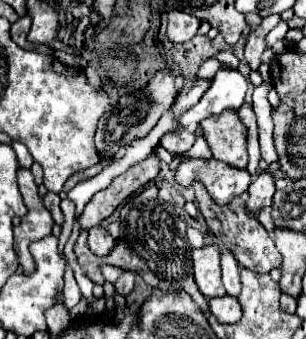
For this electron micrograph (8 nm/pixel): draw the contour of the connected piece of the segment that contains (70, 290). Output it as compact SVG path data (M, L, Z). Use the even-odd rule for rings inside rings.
M68 265L66 273L64 273L64 305L68 309L72 309L74 305L78 305L78 295L80 295L80 289L78 289L76 279L74 279L72 267Z

